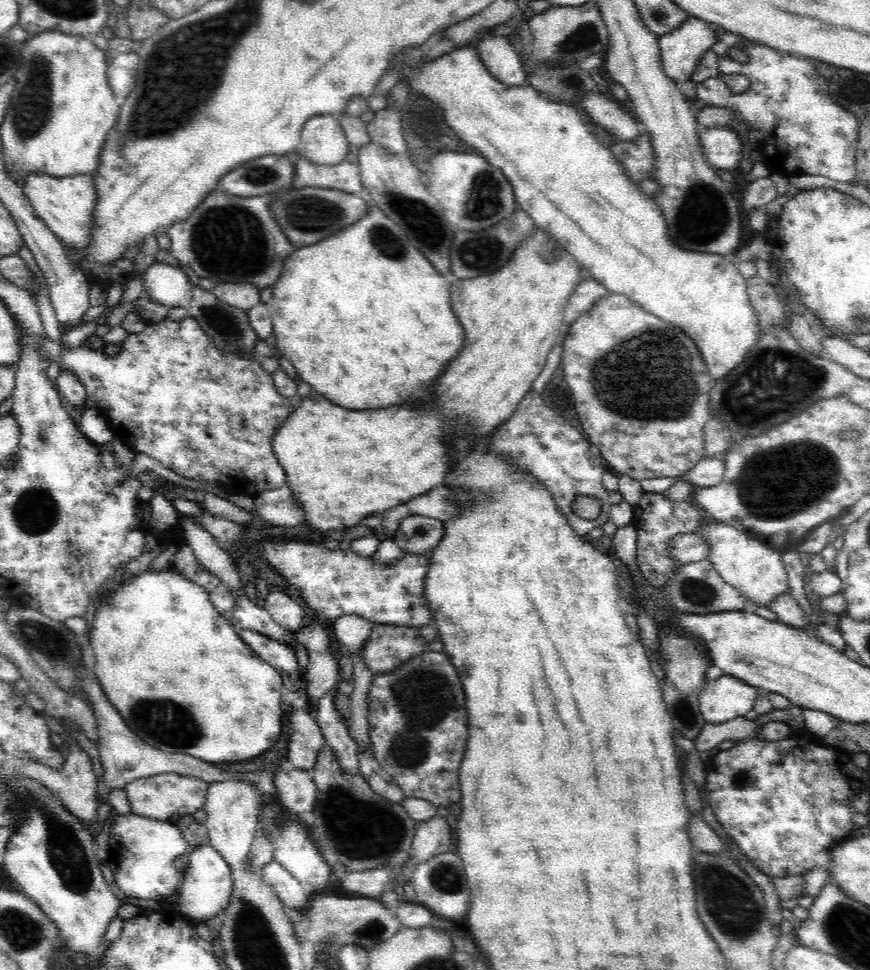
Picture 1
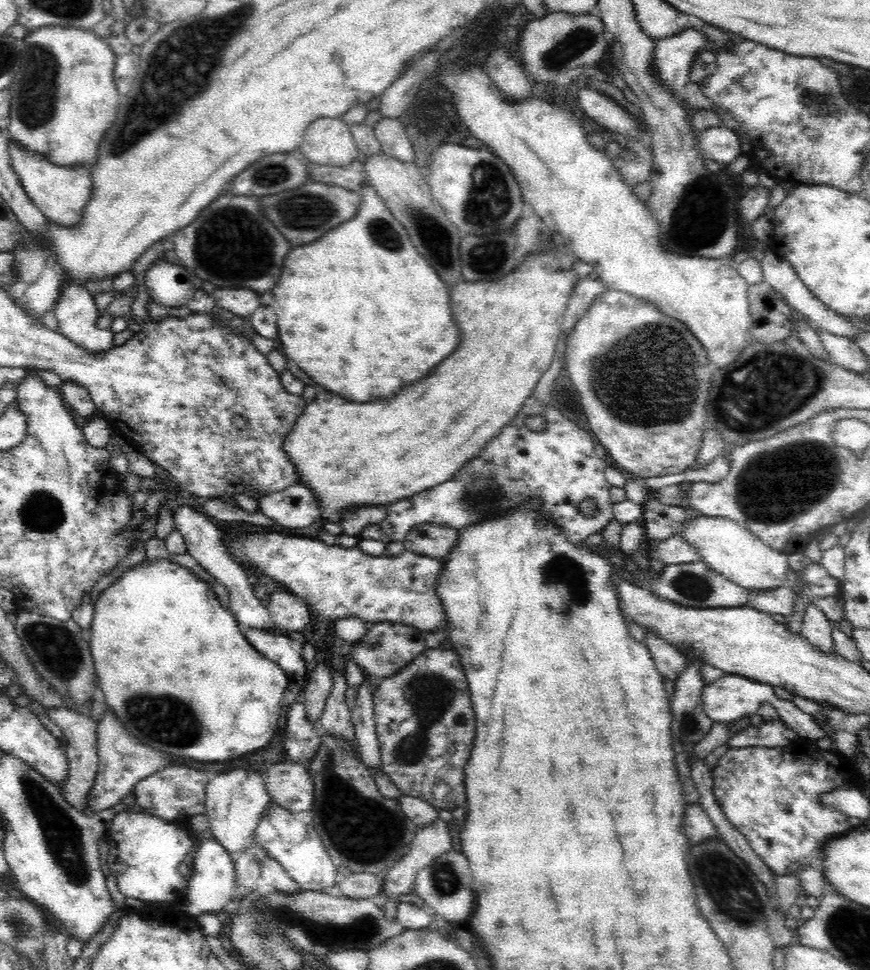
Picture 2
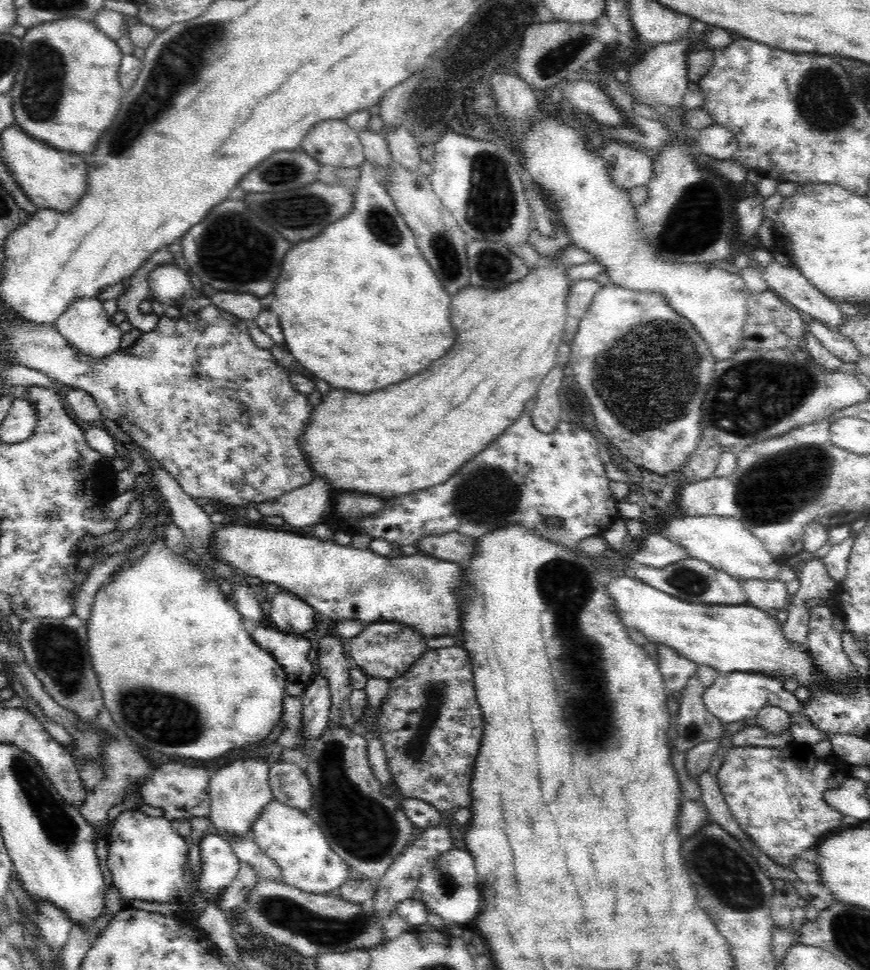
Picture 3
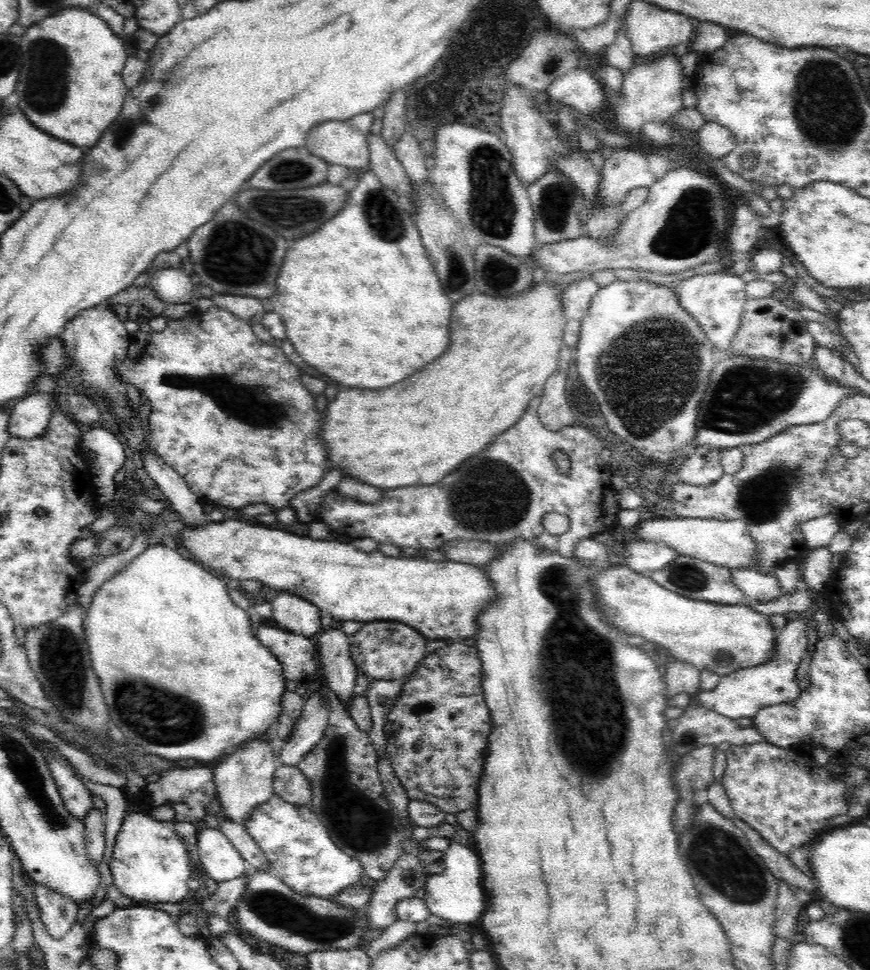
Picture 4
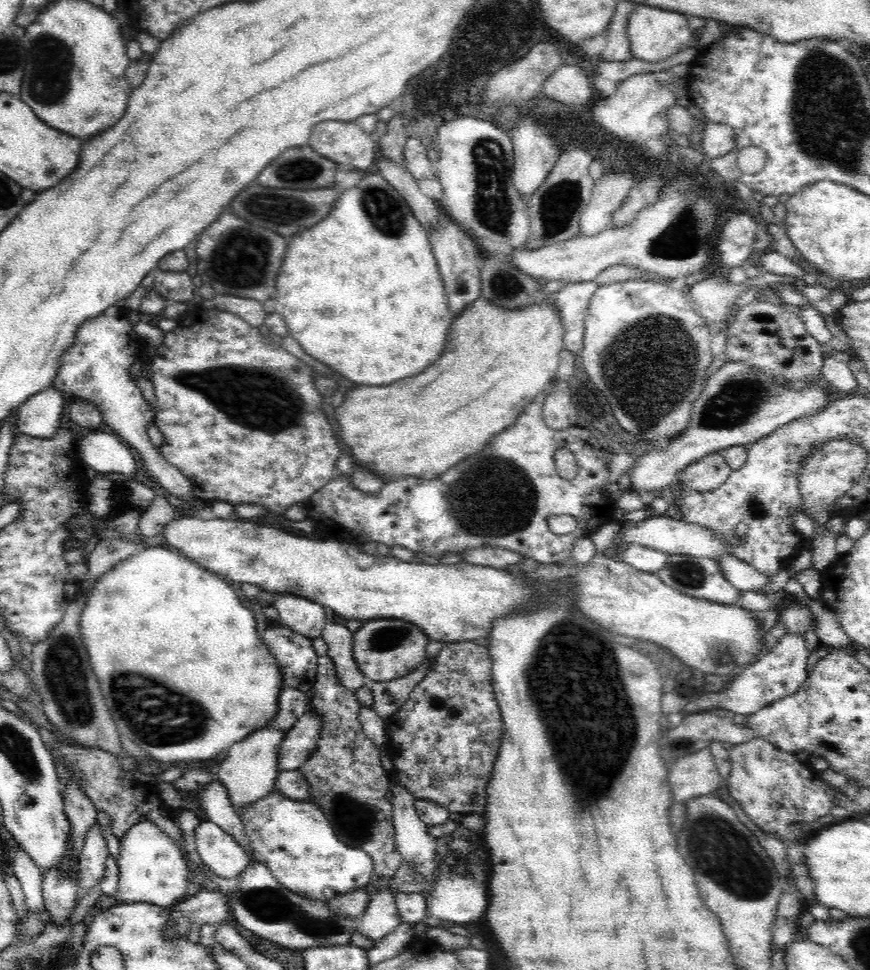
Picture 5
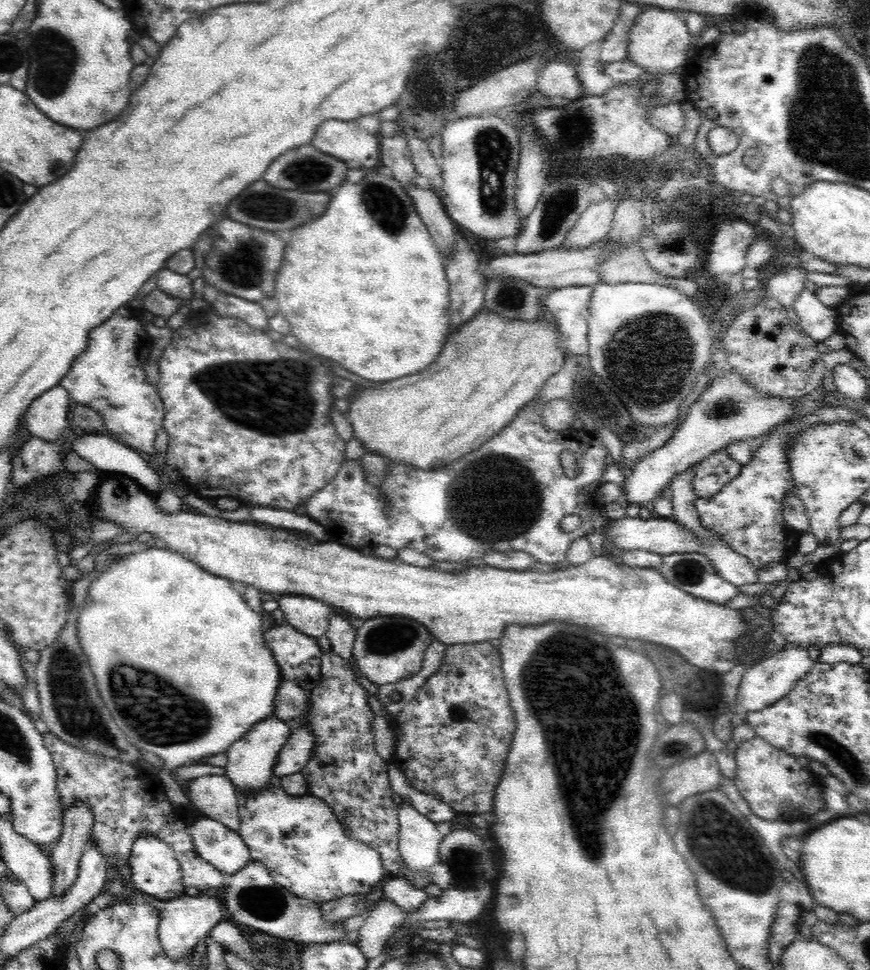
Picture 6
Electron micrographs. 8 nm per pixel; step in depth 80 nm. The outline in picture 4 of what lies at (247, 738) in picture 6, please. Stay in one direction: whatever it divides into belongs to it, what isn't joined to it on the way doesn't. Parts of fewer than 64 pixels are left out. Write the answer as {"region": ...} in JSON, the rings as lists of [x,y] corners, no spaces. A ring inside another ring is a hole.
{"region":[[[256,737],[244,743],[244,747],[229,754],[224,762],[214,768],[214,784],[216,785],[216,794],[220,799],[224,815],[234,819],[236,823],[245,825],[246,819],[250,813],[275,793],[274,792],[274,772],[276,772],[276,763],[274,763],[274,748],[266,738]]]}

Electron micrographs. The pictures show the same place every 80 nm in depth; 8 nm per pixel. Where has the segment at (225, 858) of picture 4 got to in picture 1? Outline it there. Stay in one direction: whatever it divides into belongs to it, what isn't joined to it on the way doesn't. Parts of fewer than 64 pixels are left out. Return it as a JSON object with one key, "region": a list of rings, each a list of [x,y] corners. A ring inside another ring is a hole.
{"region":[[[206,842],[197,848],[190,849],[185,861],[187,866],[182,872],[179,886],[178,911],[194,920],[207,920],[222,915],[234,890],[232,869],[226,859],[218,853],[214,846]]]}

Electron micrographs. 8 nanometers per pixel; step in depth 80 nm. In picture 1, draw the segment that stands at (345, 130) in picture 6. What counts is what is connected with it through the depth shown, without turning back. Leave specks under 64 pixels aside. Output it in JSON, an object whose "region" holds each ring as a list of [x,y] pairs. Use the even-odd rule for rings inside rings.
{"region":[[[319,115],[306,120],[296,152],[319,165],[342,162],[350,144],[337,115]]]}

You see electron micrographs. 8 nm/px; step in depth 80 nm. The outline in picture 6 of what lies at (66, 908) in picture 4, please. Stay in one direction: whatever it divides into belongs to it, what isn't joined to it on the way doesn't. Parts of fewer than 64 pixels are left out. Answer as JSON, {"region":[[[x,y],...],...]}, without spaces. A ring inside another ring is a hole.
{"region":[[[74,802],[63,810],[62,836],[57,840],[52,855],[54,886],[52,895],[64,894],[78,878],[79,862],[82,855],[91,846],[90,834],[94,824],[94,815],[90,807],[83,802]]]}

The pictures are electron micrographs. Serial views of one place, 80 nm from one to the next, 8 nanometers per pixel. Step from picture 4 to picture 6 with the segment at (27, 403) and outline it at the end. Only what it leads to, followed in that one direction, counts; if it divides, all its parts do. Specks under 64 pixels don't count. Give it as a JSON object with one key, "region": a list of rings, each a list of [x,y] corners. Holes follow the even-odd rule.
{"region":[[[62,385],[40,394],[22,416],[22,424],[26,425],[32,436],[54,442],[61,436],[60,432],[71,424],[68,420],[68,396],[68,391]]]}

